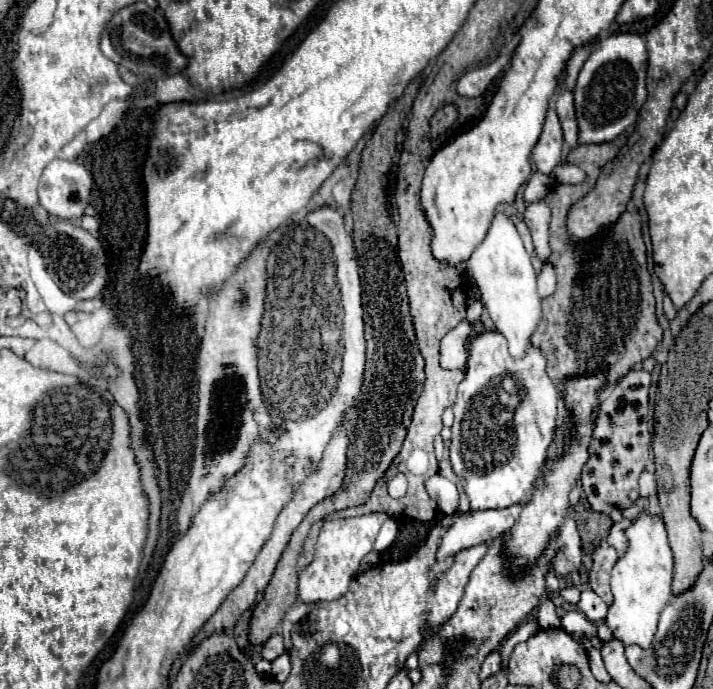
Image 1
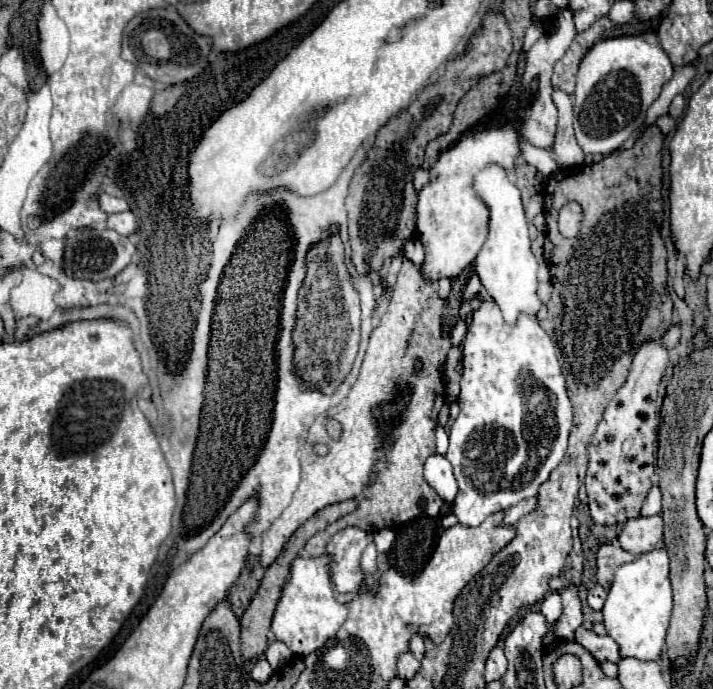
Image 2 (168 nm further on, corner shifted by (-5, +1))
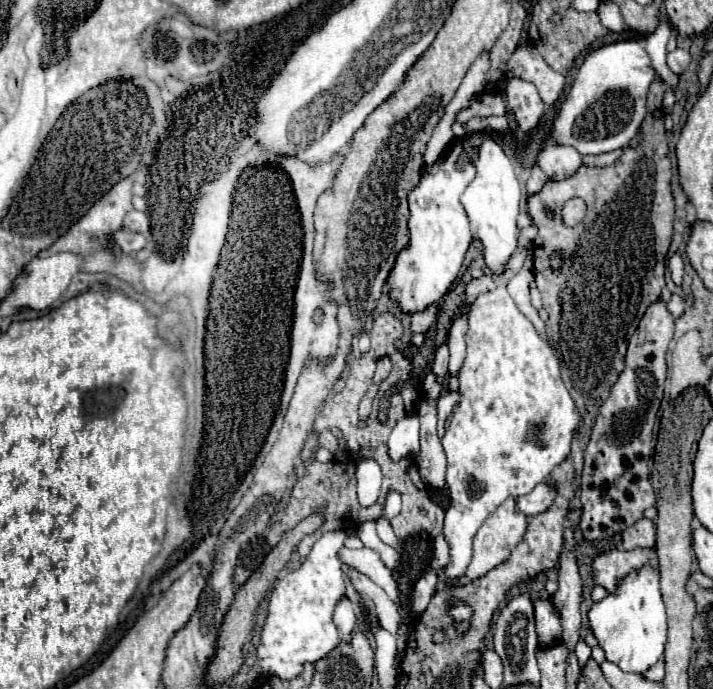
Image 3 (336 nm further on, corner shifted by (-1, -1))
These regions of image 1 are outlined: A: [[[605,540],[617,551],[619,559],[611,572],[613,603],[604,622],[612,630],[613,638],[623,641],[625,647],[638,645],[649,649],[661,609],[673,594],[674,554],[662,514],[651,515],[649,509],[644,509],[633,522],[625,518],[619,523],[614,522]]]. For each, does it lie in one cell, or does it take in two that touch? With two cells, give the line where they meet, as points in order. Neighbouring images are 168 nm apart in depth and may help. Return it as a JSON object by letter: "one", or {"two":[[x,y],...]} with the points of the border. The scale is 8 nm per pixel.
{"A":{"two":[[633,522],[624,530],[628,543],[627,549],[621,558]]}}

